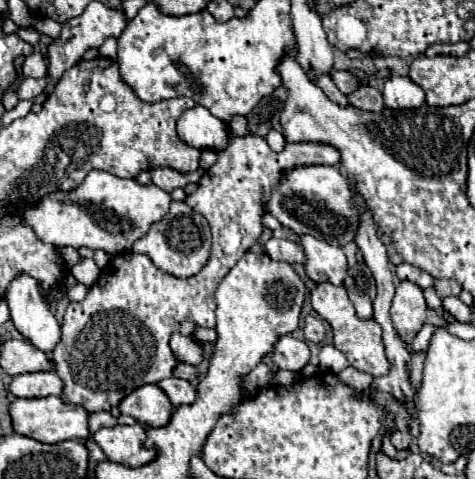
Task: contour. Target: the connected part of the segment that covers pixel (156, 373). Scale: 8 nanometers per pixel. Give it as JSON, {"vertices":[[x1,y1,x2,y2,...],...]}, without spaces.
{"vertices":[[247,135,247,137,233,137,229,147,219,153,217,163,205,171,205,175,199,181,199,187,195,193,187,195,185,203,193,207,197,213,201,213,211,227,213,233,213,249,207,265,193,277,179,279,173,277,153,265,153,261,147,255,139,255,133,251,117,253,113,259,109,259,107,267,101,271,101,277,97,283,89,289,87,297,79,303,69,303,67,313,63,317,61,325,61,341,51,353,51,359,55,363,55,373,63,381,61,399,71,405,81,405,85,411,109,411,113,405,119,405,119,401,129,395,133,389,145,385,145,383,157,383,161,379,171,377,173,367,179,363,169,347,171,333,179,331,183,335,191,335,195,325,201,327,213,327,215,325,215,289,221,283,221,279,231,271,231,267,241,259,245,251,259,239,263,225,261,217,265,213,263,203,269,199,273,187,281,181,281,175,291,167,301,165,337,165,341,161,341,153,333,149,333,145,321,145,321,143,287,143,283,151,275,153,267,145,263,137]]}

